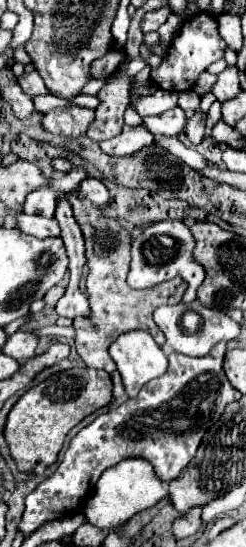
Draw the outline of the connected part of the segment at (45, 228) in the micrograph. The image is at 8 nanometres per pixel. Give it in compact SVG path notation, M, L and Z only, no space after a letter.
M20 215L18 223L16 223L16 229L24 231L26 235L36 235L40 239L60 235L60 227L58 227L56 217L46 219L42 215Z

